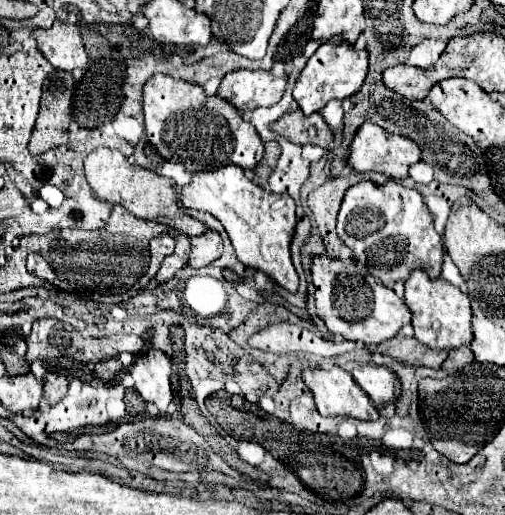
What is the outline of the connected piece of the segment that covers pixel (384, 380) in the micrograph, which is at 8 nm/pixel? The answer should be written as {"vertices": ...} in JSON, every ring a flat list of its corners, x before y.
{"vertices":[[363,365,351,371,353,381,371,397,375,405,389,405,393,403,399,395,399,379,385,367,377,365]]}

